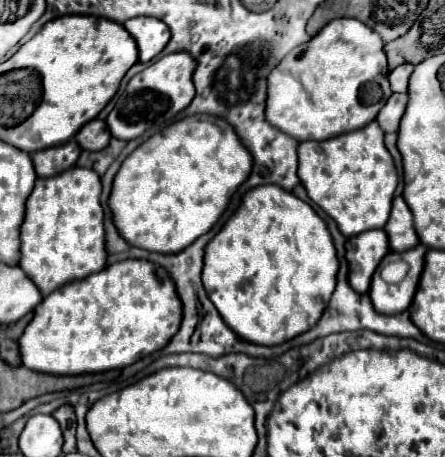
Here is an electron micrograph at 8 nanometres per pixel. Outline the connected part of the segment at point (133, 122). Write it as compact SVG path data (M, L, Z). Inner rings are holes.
M181 51L181 53L171 53L171 55L159 57L145 71L135 75L127 83L123 99L117 101L115 109L107 117L111 135L115 139L131 141L135 137L141 137L153 125L167 125L195 97L195 87L193 87L193 79L191 79L193 71L195 71L195 59L189 53Z

